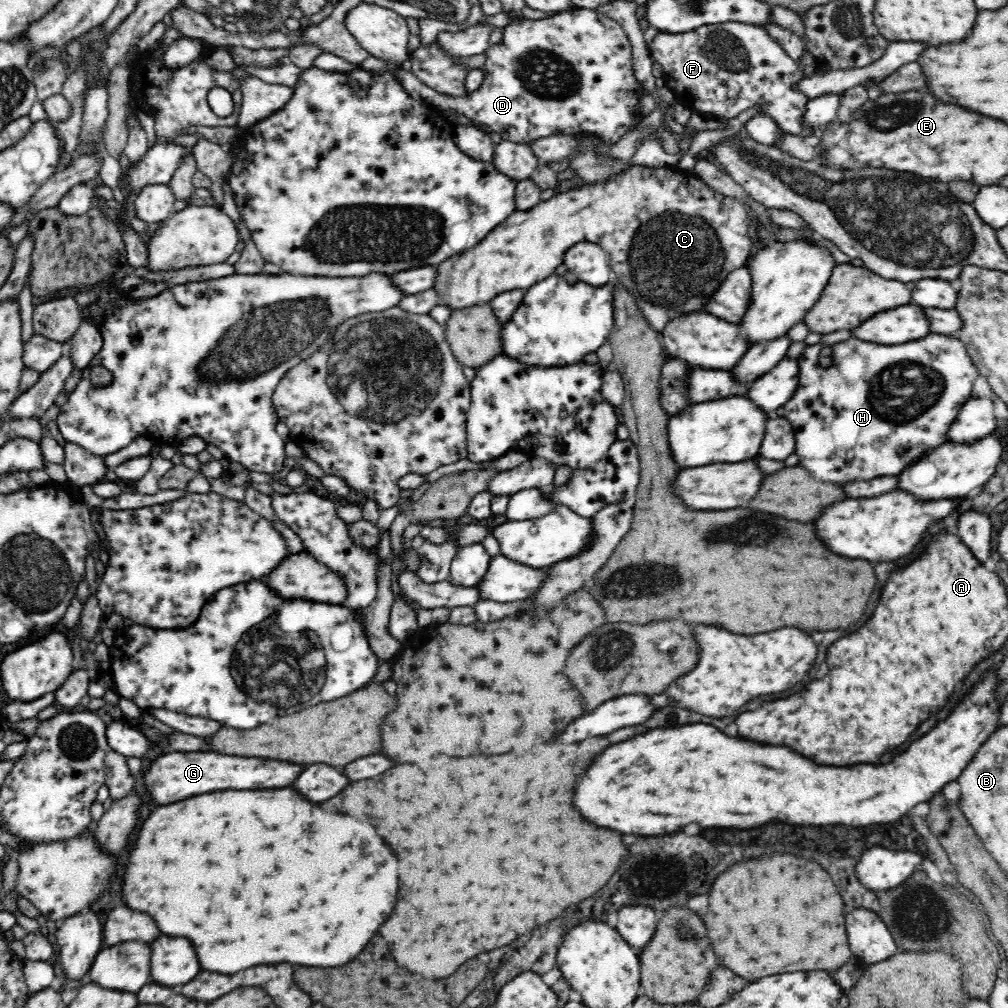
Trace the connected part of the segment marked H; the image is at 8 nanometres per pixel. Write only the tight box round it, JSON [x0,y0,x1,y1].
[783,334,979,484]

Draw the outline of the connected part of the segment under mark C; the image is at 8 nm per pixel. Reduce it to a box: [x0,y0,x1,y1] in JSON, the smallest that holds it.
[436,165,752,334]

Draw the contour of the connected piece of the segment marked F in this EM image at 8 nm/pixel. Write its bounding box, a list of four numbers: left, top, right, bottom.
[647,22,825,138]

